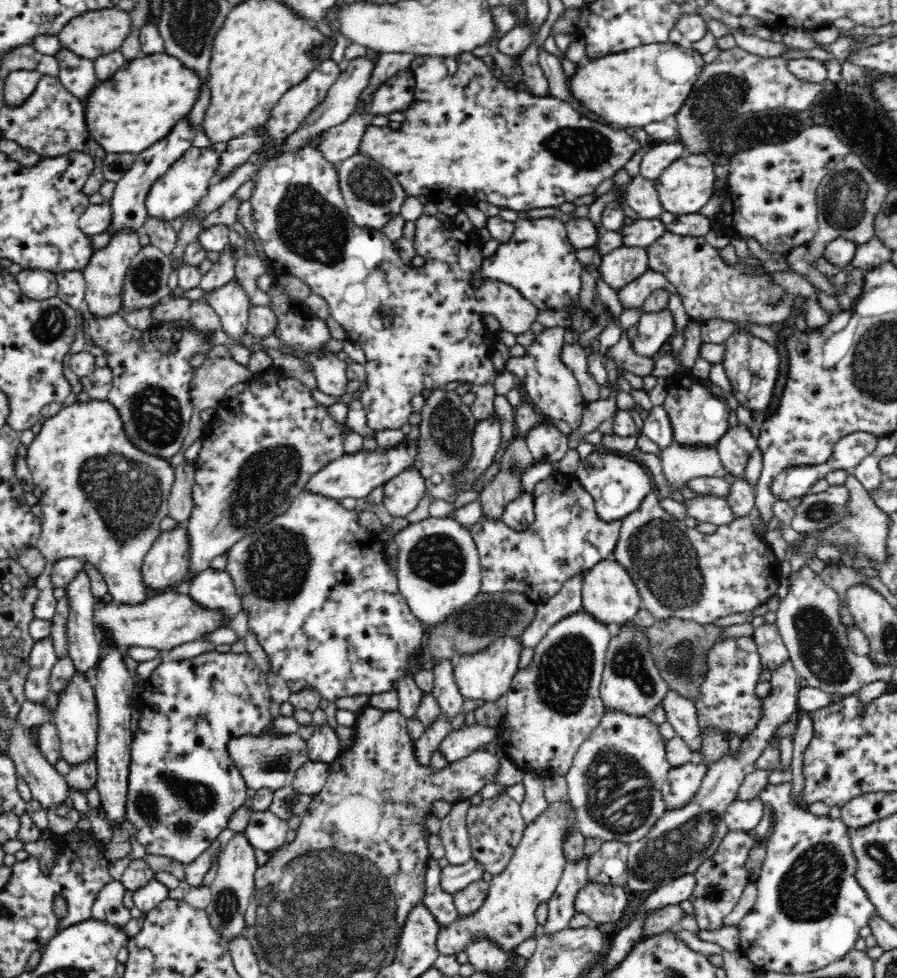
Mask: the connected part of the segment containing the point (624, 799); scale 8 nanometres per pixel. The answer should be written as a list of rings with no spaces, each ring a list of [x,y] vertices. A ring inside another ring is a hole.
[[[605,707],[600,724],[575,752],[572,766],[564,775],[568,786],[568,800],[576,817],[576,826],[586,838],[638,842],[666,812],[667,806],[661,790],[673,766],[667,759],[666,740],[660,733],[659,725],[651,721],[649,714],[634,716]]]

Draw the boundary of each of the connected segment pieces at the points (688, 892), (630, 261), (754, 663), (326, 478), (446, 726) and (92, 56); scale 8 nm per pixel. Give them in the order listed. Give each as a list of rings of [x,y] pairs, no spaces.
[[[693,874],[683,875],[664,883],[660,887],[652,888],[644,907],[646,910],[652,910],[665,908],[669,905],[679,905],[679,903],[690,899],[695,887],[696,880]]]
[[[622,245],[601,254],[598,268],[604,282],[615,290],[636,280],[649,267],[649,256],[646,247]]]
[[[752,637],[724,638],[718,641],[707,656],[707,675],[695,702],[699,725],[717,726],[726,734],[735,732],[744,738],[762,716],[762,699],[754,693],[762,672],[760,655]]]
[[[414,432],[405,437],[397,446],[388,449],[379,447],[373,452],[362,450],[355,454],[345,453],[340,456],[340,459],[334,460],[327,467],[322,468],[322,471],[318,472],[318,474],[312,475],[305,490],[317,492],[317,494],[334,498],[338,501],[348,497],[356,498],[357,500],[364,499],[374,489],[387,484],[392,478],[400,476],[402,472],[418,470],[417,456],[420,454],[418,442],[420,442],[420,437]]]
[[[443,712],[438,714],[438,718],[425,727],[424,734],[419,739],[415,739],[415,753],[420,764],[430,765],[430,752],[434,748],[439,748],[440,743],[454,729],[449,716]]]
[[[100,8],[100,10],[88,10],[82,12],[78,16],[74,16],[68,20],[68,24],[62,26],[62,30],[58,32],[60,43],[72,51],[74,55],[84,59],[94,61],[100,56],[115,52],[121,49],[124,38],[130,32],[130,17],[128,13],[119,8]]]

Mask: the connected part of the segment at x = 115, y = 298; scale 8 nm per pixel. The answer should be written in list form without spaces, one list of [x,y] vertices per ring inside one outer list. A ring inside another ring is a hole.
[[[122,228],[116,234],[108,236],[108,244],[96,247],[88,264],[84,267],[83,275],[86,281],[86,294],[84,304],[95,316],[110,316],[120,313],[122,308],[122,284],[124,276],[132,259],[143,247],[140,244],[138,230]]]

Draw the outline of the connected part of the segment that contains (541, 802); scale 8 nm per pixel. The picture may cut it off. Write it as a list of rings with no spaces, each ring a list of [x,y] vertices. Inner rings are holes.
[[[525,771],[522,783],[525,787],[525,798],[521,803],[521,815],[529,825],[535,821],[550,805],[544,796],[544,778],[531,771]]]

